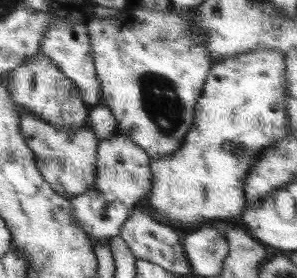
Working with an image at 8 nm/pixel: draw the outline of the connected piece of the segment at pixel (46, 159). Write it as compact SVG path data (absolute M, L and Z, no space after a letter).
M24 109L20 110L20 114L23 116L19 124L22 135L27 141L27 146L35 154L39 173L43 175L43 179L49 183L49 186L69 200L75 195L87 194L89 190L93 190L97 176L97 154L100 141L97 135L89 128L75 129L75 131L55 128L51 123L28 117Z

